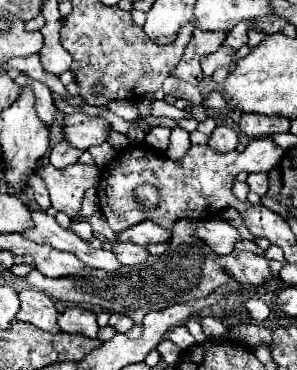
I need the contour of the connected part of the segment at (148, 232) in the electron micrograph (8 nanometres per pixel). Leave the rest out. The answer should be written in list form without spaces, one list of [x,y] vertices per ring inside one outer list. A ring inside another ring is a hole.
[[[140,222],[132,228],[126,228],[116,234],[118,242],[130,242],[136,246],[148,246],[154,242],[166,242],[172,232],[166,232],[164,228],[158,228],[154,222]]]

